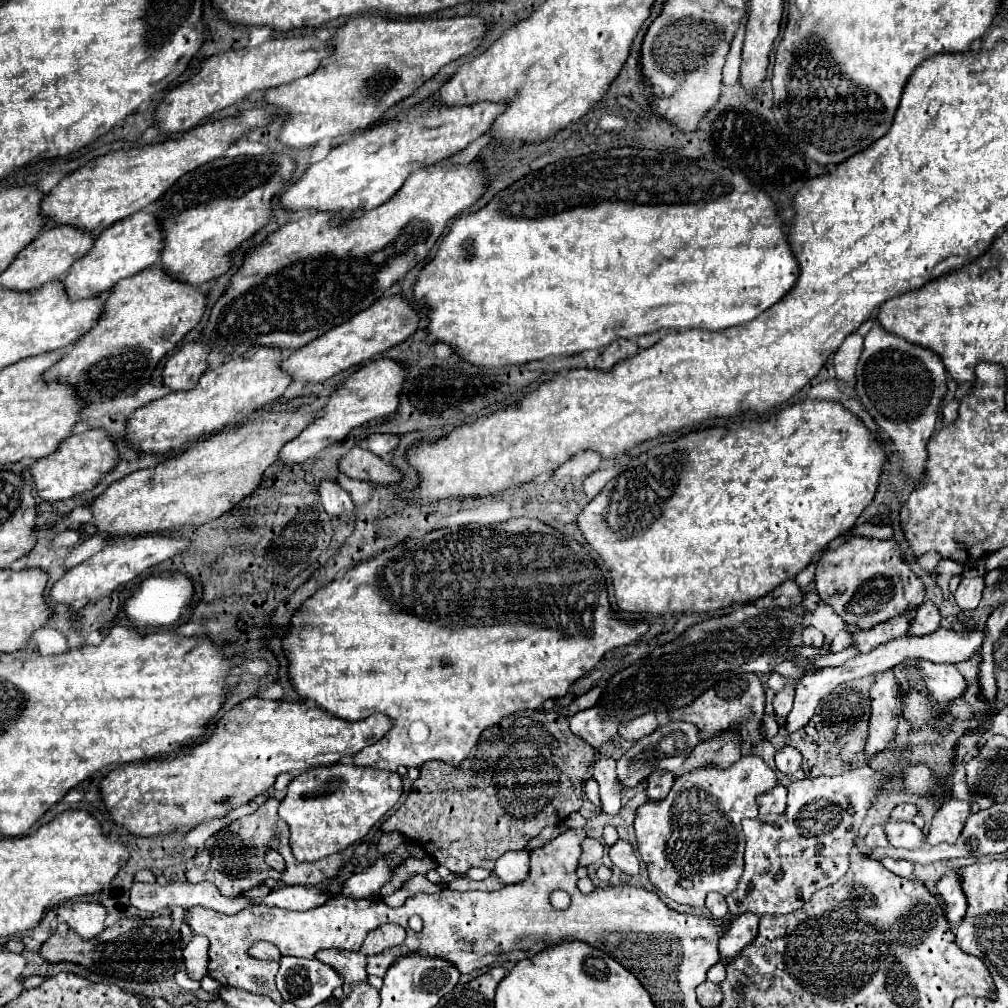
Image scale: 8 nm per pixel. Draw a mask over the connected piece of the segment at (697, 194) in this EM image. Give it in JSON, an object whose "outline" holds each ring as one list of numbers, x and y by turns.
{"outline":[[611,149,605,153,581,155,547,165,545,169,523,177,521,181,495,195,495,199,485,209,455,219,449,233,441,239,439,253,421,269,413,291,419,303,427,301,433,309,429,323,431,335,435,335,439,341,455,345,469,363,483,367,501,367,537,361,551,355,575,355,587,349,601,349,619,337,635,339,659,329,703,327,709,331,719,331,747,323,769,309,775,301,783,299,795,285,797,277,799,263,783,233,783,221,779,219,775,201,769,193,753,185,743,173,733,173,729,167,721,167,713,161,687,159,667,151]]}

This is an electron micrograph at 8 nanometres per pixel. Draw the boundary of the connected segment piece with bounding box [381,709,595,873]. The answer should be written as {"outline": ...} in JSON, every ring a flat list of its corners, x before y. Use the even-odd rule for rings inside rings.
{"outline":[[517,711,485,729,459,767,437,759,427,761,421,767,419,779,413,781,405,803,381,825,381,831,399,831,411,841,421,843,429,857,453,873,465,873,471,867,493,869,503,853,521,851,543,827,557,825,581,809,583,777,593,761,595,749,571,733,565,715,557,711]]}

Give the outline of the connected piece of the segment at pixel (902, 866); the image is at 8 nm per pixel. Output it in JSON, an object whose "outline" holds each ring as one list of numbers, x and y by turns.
{"outline":[[883,857,883,867,889,869,891,873,899,875,899,877,909,877,913,873,913,863,905,861,905,859,891,859,891,857]]}

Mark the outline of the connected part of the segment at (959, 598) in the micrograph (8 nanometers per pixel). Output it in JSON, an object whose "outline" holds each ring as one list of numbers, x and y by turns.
{"outline":[[965,577,961,579,957,591,955,591,955,603,959,609,967,611,967,609,975,609,979,605,981,599,981,591,983,591,983,577]]}

